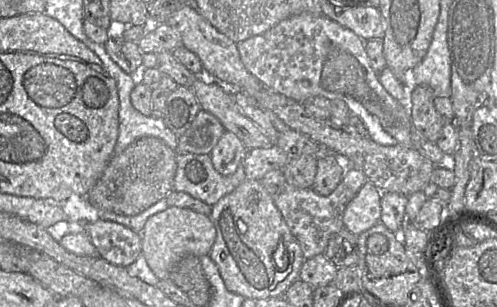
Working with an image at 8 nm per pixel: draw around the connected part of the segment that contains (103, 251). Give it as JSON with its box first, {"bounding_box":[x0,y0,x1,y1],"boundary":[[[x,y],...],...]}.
{"bounding_box":[85,218,142,267],"boundary":[[[99,218],[87,223],[85,232],[97,255],[114,265],[127,267],[142,254],[140,234],[121,224]]]}

